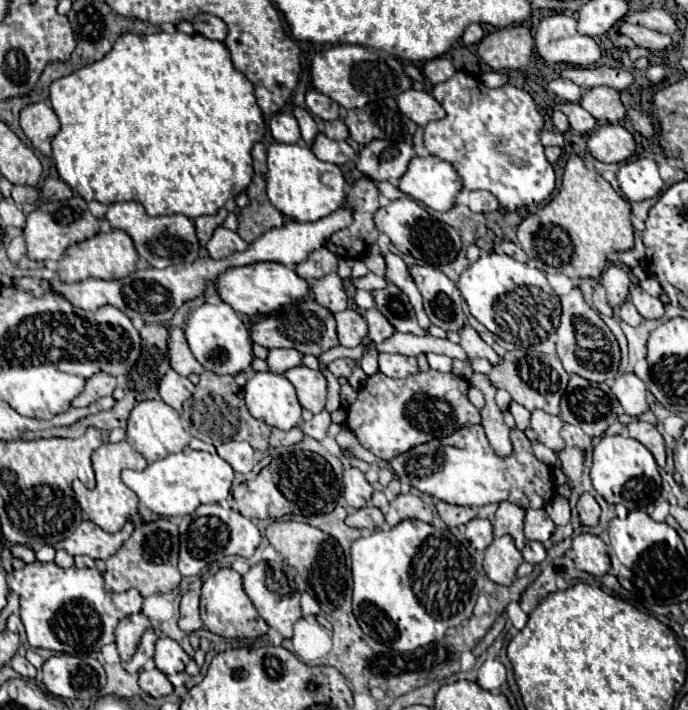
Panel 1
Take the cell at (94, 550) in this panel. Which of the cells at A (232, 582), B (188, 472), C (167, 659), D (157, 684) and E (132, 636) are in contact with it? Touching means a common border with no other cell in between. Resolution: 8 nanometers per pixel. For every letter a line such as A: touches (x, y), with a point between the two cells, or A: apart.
A: apart
B: touches (158, 513)
C: apart
D: apart
E: apart

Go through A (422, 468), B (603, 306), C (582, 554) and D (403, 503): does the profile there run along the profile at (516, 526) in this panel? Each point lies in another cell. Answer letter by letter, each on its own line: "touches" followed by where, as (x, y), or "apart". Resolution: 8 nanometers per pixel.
A: touches (512, 503)
B: apart
C: apart
D: apart

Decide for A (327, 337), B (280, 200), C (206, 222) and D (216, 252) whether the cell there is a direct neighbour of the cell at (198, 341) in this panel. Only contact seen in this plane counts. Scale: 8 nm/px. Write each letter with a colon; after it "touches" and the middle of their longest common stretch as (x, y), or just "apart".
A: touches (250, 335)
B: apart
C: apart
D: apart

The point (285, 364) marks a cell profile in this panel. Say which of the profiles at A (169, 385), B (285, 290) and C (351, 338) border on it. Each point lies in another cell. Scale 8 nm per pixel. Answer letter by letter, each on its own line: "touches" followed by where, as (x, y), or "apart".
A: apart
B: apart
C: apart

